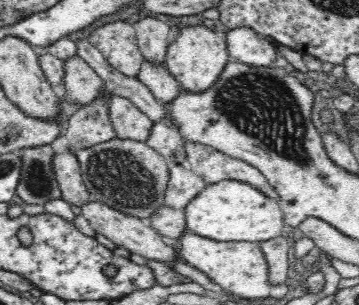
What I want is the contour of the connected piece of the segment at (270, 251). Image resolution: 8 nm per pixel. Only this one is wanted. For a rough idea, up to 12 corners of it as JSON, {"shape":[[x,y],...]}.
{"shape":[[280,236],[259,244],[270,285],[286,282],[288,242]]}

